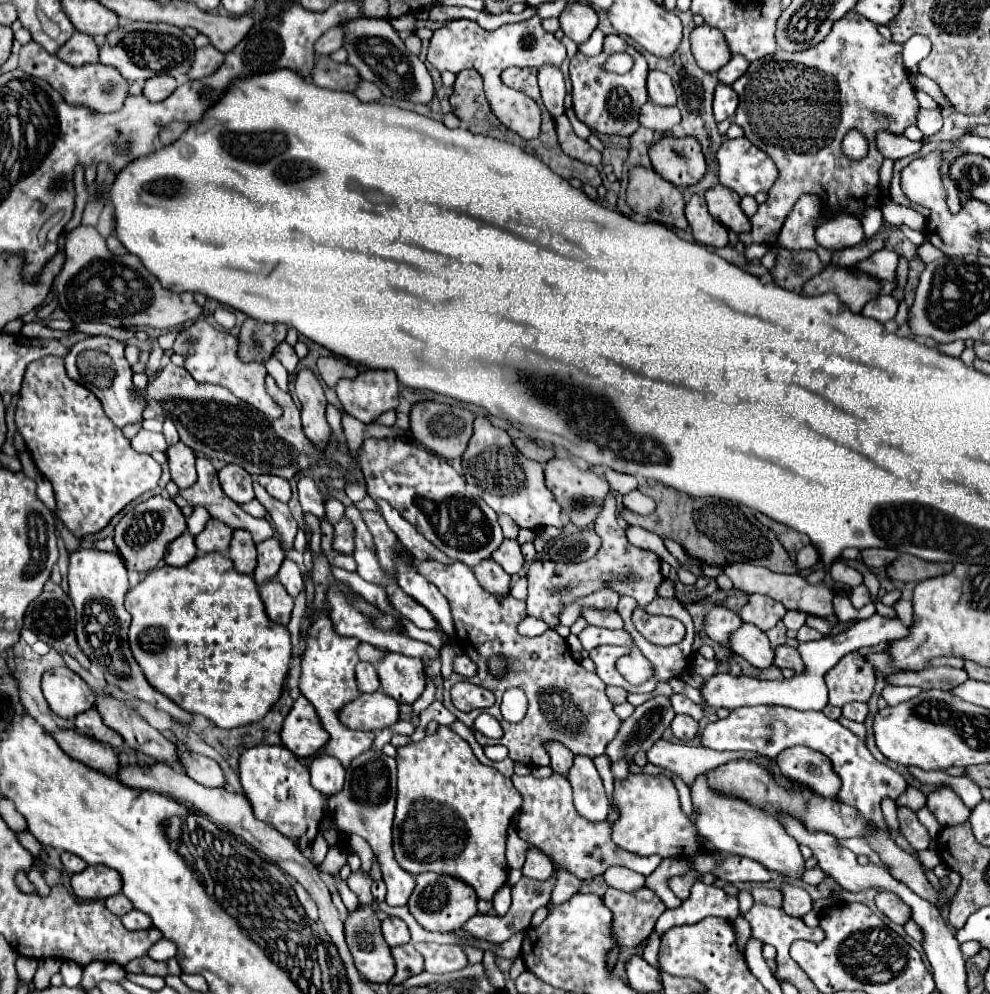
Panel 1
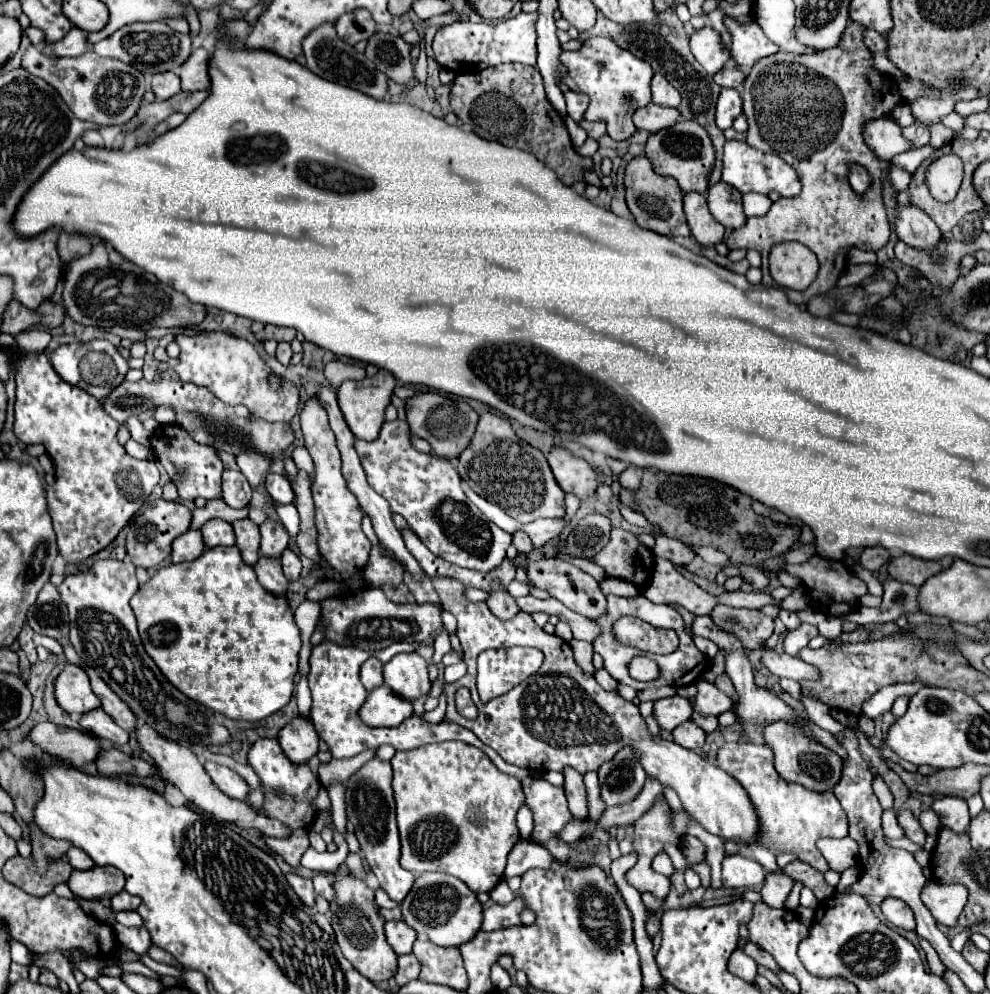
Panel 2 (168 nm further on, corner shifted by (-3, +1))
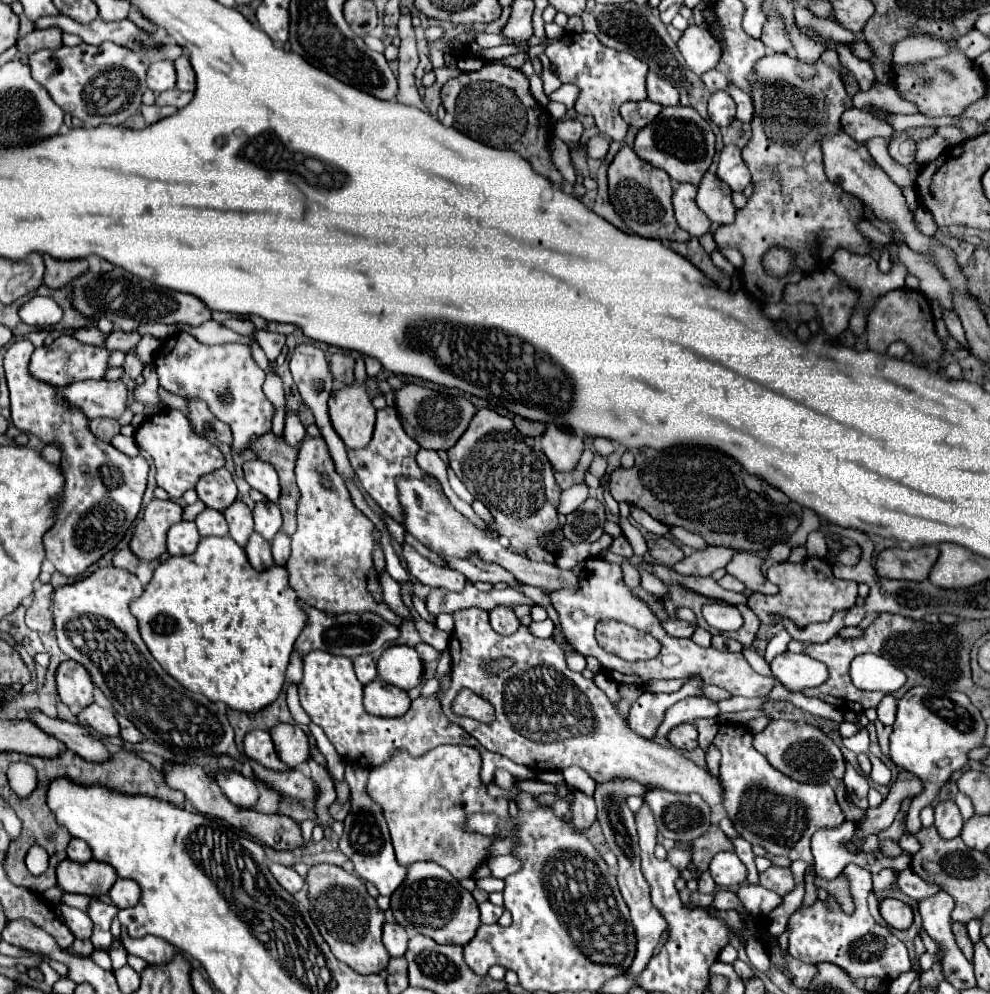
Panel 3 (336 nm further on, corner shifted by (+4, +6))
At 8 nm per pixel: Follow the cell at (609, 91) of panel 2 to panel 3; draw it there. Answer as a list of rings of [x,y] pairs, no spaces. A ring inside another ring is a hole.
[[[565,33],[561,39],[545,47],[545,55],[557,65],[561,83],[573,83],[579,87],[579,97],[573,109],[579,115],[591,115],[605,137],[623,141],[629,125],[621,119],[619,107],[625,101],[645,99],[645,75],[649,67],[629,53],[605,47],[593,33]]]

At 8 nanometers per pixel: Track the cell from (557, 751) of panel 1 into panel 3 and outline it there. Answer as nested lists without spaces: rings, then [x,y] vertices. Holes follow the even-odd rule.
[[[575,791],[573,795],[575,795],[575,803],[571,807],[573,825],[579,831],[585,831],[585,829],[589,829],[595,823],[595,817],[597,817],[595,801],[593,801],[593,797],[589,797],[589,795],[581,793],[581,791]]]

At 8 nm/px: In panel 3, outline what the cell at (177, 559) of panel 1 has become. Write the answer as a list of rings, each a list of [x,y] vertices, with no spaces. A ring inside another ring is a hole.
[[[181,521],[169,529],[167,537],[167,551],[169,555],[191,555],[199,543],[201,535],[197,525],[191,521]]]

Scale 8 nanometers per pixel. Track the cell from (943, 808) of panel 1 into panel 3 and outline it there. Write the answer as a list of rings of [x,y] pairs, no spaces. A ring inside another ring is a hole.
[[[953,801],[935,805],[935,827],[943,839],[953,839],[961,833],[963,817],[959,813],[959,807]]]

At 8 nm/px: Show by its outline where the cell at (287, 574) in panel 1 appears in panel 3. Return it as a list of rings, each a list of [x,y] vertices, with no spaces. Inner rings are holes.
[[[279,531],[271,543],[271,549],[273,549],[273,559],[277,565],[285,565],[287,559],[289,559],[289,553],[291,553],[291,537],[285,535],[283,531]]]

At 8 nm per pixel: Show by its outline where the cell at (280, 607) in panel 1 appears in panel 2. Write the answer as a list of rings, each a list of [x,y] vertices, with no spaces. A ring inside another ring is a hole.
[[[260,558],[254,566],[256,574],[258,574],[258,582],[272,594],[276,596],[286,596],[288,592],[288,580],[282,574],[280,568],[280,560],[268,560],[268,558]]]

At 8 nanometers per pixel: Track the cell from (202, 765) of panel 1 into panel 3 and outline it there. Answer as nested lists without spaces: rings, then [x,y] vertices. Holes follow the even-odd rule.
[[[221,771],[215,777],[217,785],[223,789],[223,793],[229,797],[231,803],[237,803],[237,807],[253,809],[255,801],[259,799],[259,791],[255,787],[255,781],[245,777],[243,773],[233,771]]]

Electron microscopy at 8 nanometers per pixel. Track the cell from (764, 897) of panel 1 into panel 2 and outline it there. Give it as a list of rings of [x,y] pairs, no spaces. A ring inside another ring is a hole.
[[[766,874],[766,882],[760,890],[762,900],[772,906],[772,908],[784,908],[784,902],[792,890],[794,880],[788,878],[786,874]]]

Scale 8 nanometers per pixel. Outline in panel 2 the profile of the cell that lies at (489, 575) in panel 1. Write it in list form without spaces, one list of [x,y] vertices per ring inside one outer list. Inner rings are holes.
[[[492,580],[492,590],[488,592],[486,598],[488,608],[500,618],[500,620],[508,620],[512,616],[518,614],[518,604],[514,600],[514,596],[508,592],[508,588],[500,582],[500,580]]]

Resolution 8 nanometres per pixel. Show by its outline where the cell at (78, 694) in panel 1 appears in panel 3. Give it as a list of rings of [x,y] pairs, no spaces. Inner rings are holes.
[[[63,661],[57,669],[57,691],[61,701],[73,711],[93,703],[93,681],[89,671],[77,661]]]

